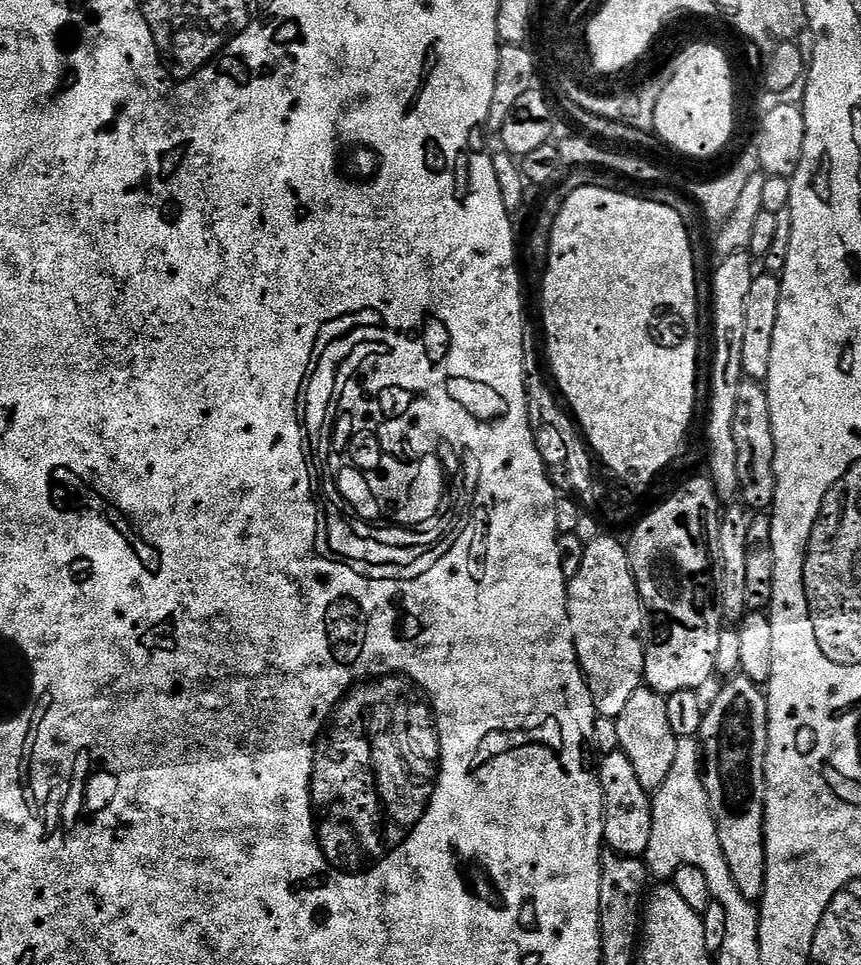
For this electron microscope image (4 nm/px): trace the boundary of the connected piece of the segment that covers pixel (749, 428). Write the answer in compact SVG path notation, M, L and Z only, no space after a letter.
M745 379L738 390L738 414L734 414L734 442L740 475L740 493L743 503L752 510L771 509L776 500L776 475L774 474L774 434L770 418L770 402L763 383Z

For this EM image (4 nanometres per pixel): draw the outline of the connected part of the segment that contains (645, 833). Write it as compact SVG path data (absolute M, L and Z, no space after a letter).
M615 752L599 761L600 785L604 795L604 843L621 856L643 857L650 846L652 796L638 782L638 774L624 752Z

